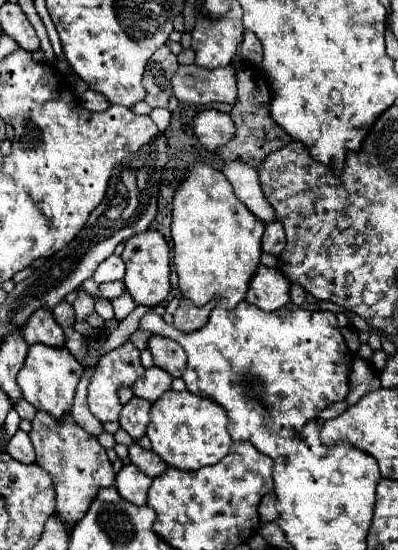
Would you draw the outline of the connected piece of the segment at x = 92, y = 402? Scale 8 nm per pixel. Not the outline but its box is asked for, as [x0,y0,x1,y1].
[88,342,144,422]

